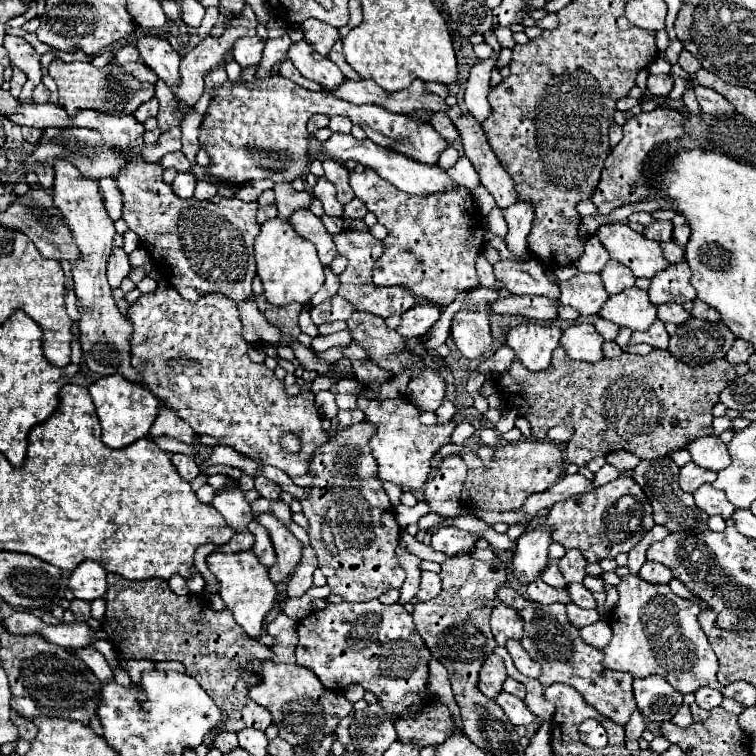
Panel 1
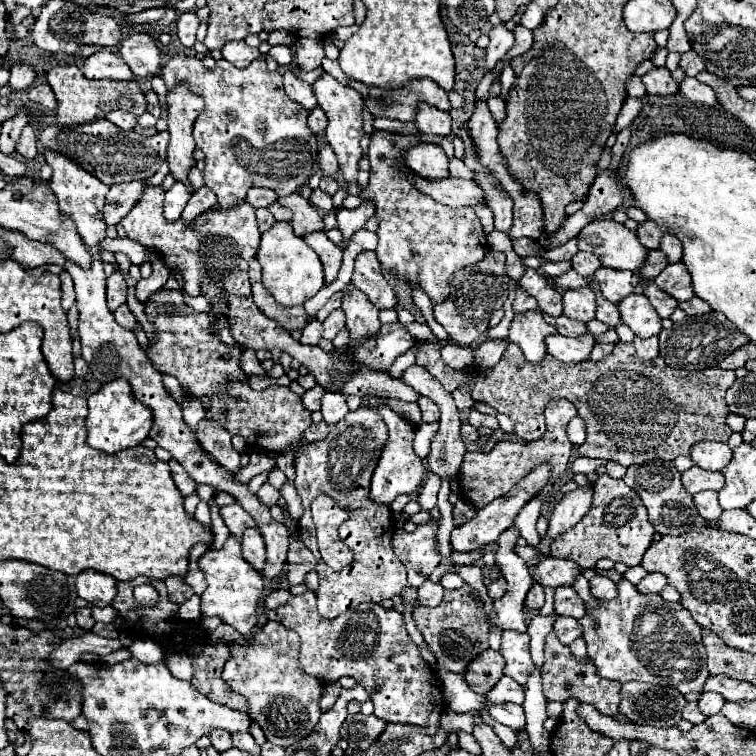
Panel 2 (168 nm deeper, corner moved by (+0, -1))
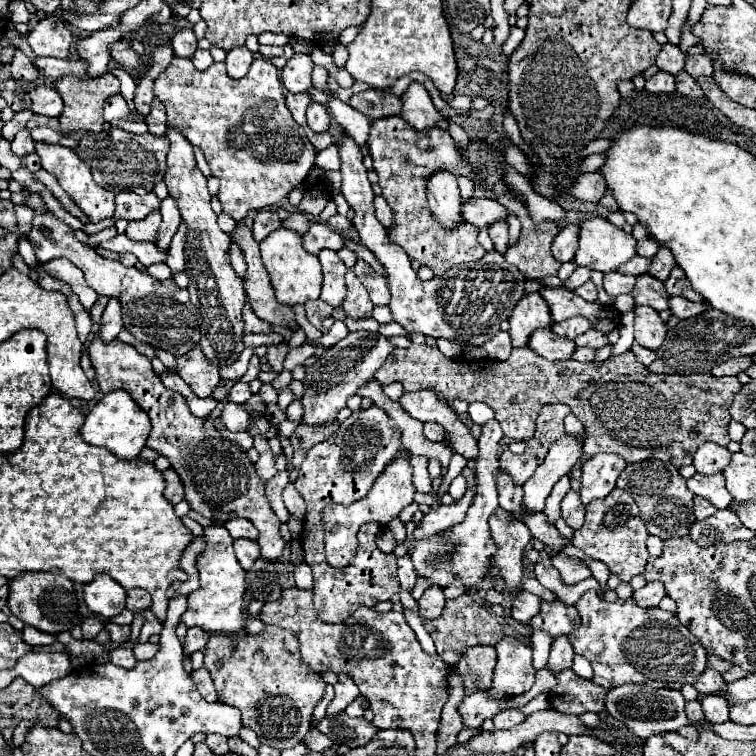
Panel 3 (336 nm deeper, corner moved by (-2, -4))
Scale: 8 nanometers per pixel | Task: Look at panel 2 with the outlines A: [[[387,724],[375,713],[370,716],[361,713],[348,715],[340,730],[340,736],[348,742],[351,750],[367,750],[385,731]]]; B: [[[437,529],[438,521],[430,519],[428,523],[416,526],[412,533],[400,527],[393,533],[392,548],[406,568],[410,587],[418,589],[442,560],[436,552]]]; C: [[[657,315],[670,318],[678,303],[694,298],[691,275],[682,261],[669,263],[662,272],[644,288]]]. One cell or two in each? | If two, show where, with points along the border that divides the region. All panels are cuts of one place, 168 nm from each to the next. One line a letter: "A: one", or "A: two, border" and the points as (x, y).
A: one
B: one
C: two, border (651, 281), (665, 291), (678, 302)

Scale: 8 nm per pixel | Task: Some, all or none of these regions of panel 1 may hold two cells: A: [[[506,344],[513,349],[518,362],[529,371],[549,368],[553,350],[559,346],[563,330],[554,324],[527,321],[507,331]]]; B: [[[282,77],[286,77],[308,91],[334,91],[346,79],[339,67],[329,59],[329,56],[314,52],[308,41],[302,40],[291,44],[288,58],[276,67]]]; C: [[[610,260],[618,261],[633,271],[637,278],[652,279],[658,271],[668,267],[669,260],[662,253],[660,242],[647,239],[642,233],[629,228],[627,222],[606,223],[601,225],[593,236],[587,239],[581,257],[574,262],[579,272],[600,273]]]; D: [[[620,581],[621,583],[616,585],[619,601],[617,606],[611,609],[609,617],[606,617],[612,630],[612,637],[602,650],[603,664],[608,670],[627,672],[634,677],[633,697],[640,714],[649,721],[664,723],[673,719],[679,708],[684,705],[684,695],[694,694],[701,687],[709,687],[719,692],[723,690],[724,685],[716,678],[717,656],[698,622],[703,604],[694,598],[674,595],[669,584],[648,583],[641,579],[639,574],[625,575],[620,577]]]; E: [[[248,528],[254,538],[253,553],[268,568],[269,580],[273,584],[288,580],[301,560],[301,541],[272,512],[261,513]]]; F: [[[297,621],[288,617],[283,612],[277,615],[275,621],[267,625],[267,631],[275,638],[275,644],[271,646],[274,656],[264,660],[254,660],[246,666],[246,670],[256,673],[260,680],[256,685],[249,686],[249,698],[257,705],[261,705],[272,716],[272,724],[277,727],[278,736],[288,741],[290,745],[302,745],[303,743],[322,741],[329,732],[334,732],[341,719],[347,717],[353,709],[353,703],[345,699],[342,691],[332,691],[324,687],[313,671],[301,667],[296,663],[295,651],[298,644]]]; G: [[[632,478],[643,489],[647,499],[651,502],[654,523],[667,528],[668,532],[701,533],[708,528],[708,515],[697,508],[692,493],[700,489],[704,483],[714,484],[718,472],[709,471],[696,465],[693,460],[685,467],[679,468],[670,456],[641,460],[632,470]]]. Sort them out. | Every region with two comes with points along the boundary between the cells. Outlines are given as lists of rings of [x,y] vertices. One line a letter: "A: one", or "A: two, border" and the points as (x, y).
A: one
B: two, border (288, 57), (304, 76), (310, 80), (315, 80), (323, 89)
C: two, border (595, 233), (602, 246), (610, 259)
D: two, border (634, 679), (651, 674), (659, 674), (683, 696)
E: two, border (256, 519), (267, 531), (276, 557), (268, 568)
F: one
G: two, border (680, 468), (678, 484), (685, 491), (691, 493)

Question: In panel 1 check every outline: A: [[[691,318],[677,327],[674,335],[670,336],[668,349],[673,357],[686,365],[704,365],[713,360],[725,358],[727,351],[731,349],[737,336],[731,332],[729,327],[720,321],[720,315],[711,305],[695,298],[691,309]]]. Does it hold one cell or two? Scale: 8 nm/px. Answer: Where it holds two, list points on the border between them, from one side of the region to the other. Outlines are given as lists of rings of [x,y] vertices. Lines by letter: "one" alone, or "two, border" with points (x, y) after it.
A: two, border (691, 316), (709, 321), (719, 320)

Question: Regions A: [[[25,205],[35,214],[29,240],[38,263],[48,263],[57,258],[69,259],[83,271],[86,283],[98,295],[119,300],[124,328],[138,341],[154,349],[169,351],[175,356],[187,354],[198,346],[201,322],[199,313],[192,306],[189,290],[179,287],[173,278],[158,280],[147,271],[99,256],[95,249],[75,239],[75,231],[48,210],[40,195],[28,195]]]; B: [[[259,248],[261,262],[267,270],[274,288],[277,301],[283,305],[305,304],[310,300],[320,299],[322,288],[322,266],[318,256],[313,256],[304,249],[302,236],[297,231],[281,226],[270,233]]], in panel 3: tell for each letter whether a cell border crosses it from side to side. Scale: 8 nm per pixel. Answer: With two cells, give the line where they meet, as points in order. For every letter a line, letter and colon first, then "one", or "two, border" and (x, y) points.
A: one
B: one

